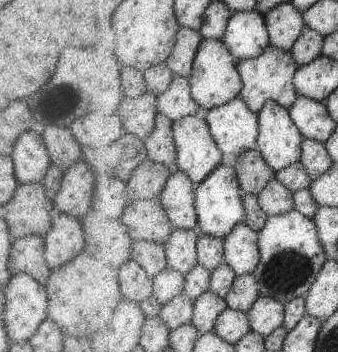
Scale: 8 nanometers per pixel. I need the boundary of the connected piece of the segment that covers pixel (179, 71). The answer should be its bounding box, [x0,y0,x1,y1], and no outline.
[166,28,204,78]

